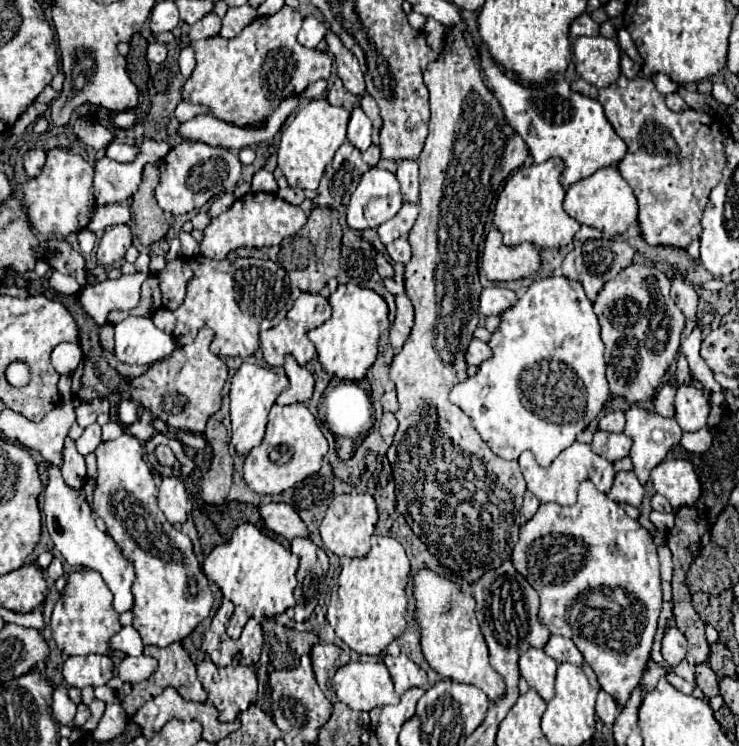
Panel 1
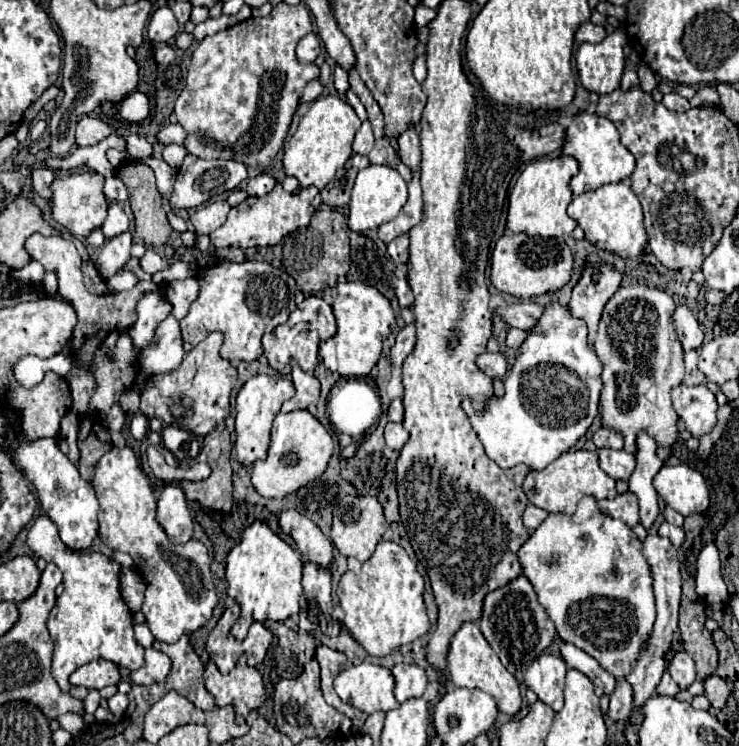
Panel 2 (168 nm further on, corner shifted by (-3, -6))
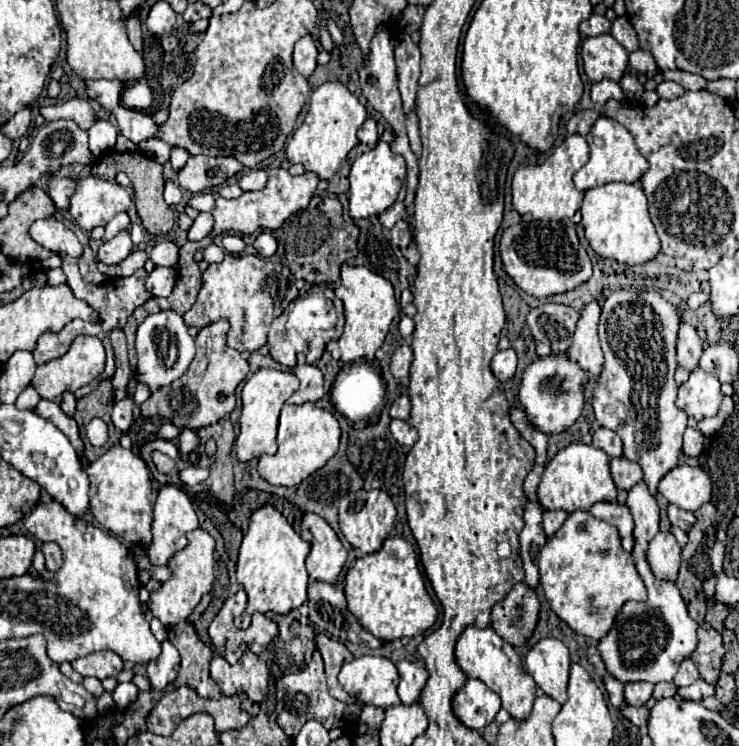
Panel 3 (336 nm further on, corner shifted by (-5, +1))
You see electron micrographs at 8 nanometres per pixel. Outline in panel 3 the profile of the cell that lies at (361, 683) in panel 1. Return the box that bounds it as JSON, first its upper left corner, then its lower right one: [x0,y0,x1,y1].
[339,656,401,708]

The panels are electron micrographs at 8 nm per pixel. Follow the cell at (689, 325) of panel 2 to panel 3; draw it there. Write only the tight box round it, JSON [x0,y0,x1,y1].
[677,324,703,370]

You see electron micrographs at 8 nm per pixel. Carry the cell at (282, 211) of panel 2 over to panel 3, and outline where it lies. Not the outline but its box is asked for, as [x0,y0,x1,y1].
[213,168,317,234]

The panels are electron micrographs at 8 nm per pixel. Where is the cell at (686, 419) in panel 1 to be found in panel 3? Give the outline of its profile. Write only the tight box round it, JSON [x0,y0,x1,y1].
[677,368,723,420]

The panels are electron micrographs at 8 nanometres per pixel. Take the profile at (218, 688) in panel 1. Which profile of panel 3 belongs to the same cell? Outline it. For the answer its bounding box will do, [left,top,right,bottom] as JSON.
[211,649,270,702]

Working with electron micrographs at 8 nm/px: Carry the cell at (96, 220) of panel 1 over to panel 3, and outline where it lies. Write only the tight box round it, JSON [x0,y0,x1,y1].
[103,212,131,242]

